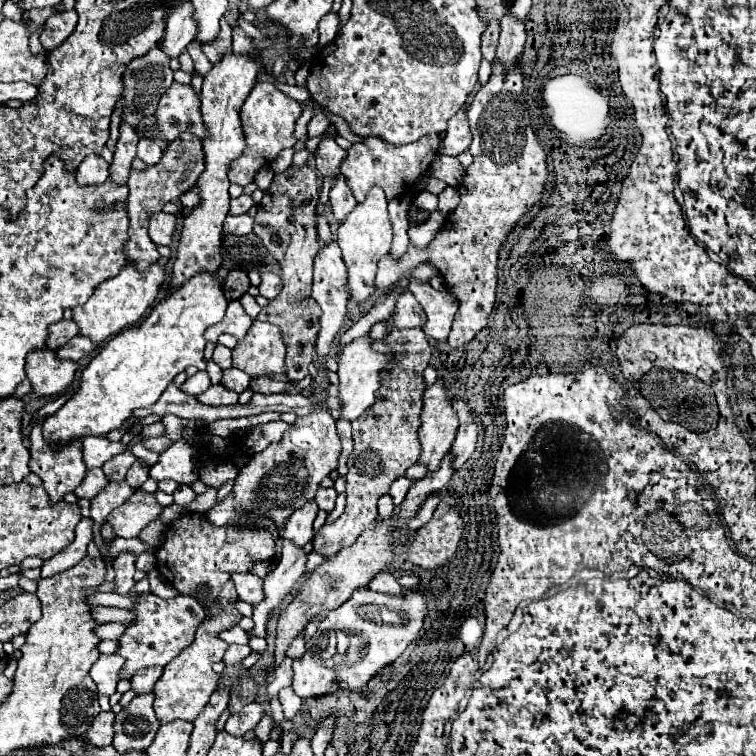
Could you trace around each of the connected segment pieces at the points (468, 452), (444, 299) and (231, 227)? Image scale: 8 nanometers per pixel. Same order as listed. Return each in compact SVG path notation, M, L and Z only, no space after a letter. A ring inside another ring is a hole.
M474 422L472 424L462 424L458 428L456 440L452 444L452 452L456 454L454 468L460 468L472 456L474 448L476 448L476 436L478 436L478 426Z
M410 278L408 290L426 310L428 322L424 326L424 332L434 340L446 340L452 320L458 312L458 298L448 290L434 290L428 282L416 278Z
M240 214L240 216L226 216L224 220L224 234L230 236L246 236L252 232L254 218L250 214Z

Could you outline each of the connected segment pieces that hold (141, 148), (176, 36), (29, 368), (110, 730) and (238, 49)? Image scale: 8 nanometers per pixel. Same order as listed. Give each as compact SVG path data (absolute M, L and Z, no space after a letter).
M140 138L140 142L138 142L138 158L144 160L148 166L158 164L160 158L162 158L162 148L154 140Z
M184 2L180 10L172 12L166 20L162 50L170 58L178 58L196 36L196 22L192 22L192 2Z
M52 348L34 350L26 358L26 374L38 396L54 396L66 390L74 380L76 368L76 362L60 360Z
M100 712L92 720L88 734L84 734L84 740L96 748L110 746L114 738L114 716L116 716L114 712Z
M234 24L234 30L232 30L232 50L234 54L254 54L252 40L238 28L238 24Z

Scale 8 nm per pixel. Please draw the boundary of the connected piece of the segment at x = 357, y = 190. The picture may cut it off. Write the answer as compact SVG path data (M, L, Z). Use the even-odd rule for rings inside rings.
M426 134L424 138L404 144L404 146L392 146L384 142L382 138L366 138L362 144L354 144L348 150L348 158L342 162L342 176L346 178L348 188L352 190L356 202L360 202L360 196L366 196L370 186L382 186L388 200L402 194L406 186L412 186L414 180L418 180L424 170L428 170L432 158L436 156L440 146L438 134Z

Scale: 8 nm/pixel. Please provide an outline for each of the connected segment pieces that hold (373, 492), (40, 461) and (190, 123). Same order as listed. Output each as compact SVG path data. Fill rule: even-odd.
M394 328L388 336L388 342L384 342L388 350L394 352L394 360L390 362L388 370L382 374L380 388L376 392L376 402L356 420L352 420L352 438L354 438L354 452L348 458L348 474L346 474L346 510L344 514L332 522L324 524L316 534L314 534L314 550L322 552L324 558L332 558L340 548L350 546L356 542L356 538L364 532L368 524L376 520L376 502L380 496L384 496L390 490L390 484L404 476L406 470L420 460L420 442L418 442L418 428L420 428L420 410L424 404L424 378L422 372L428 366L430 360L430 344L426 334L420 328L408 328L408 330L398 330Z
M40 422L30 432L30 470L38 474L52 502L60 502L86 476L82 462L82 442L72 446L48 446L44 442Z
M172 82L158 102L156 118L156 132L170 142L176 140L180 132L192 132L200 140L209 133L200 118L200 94L192 84Z

